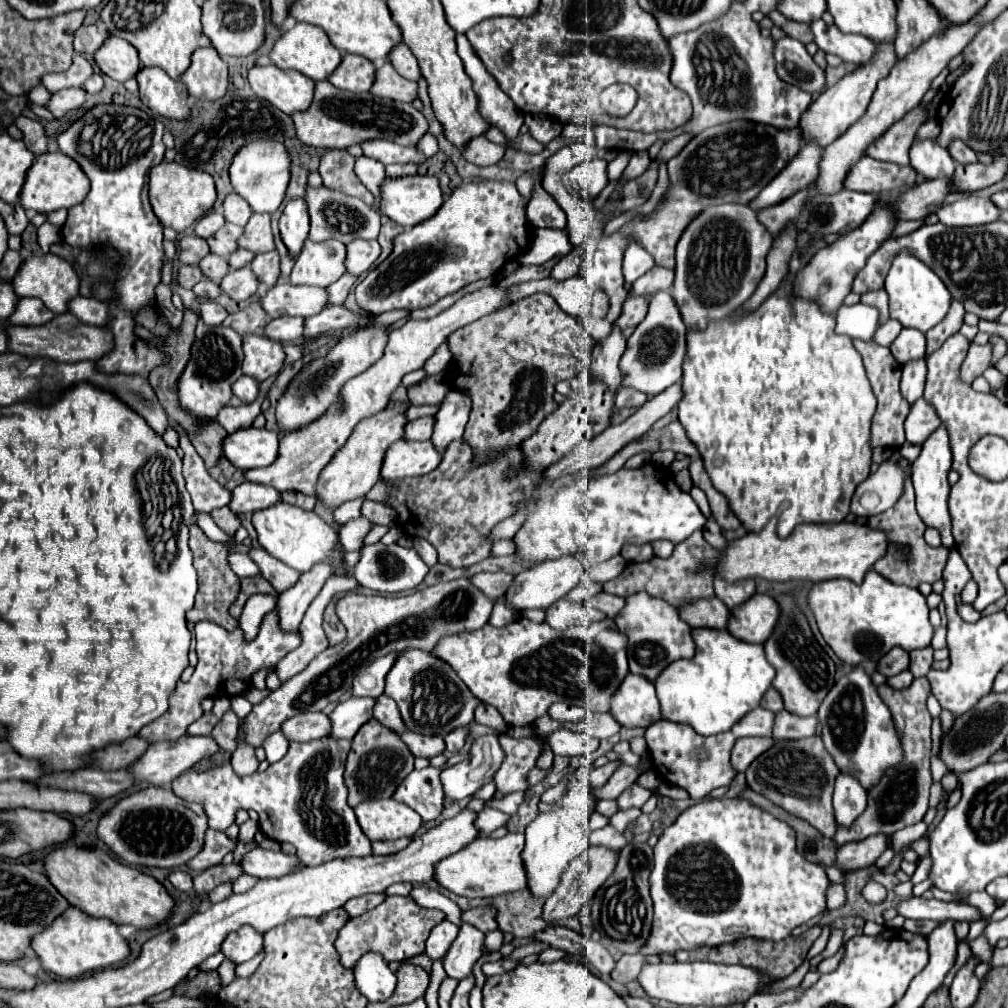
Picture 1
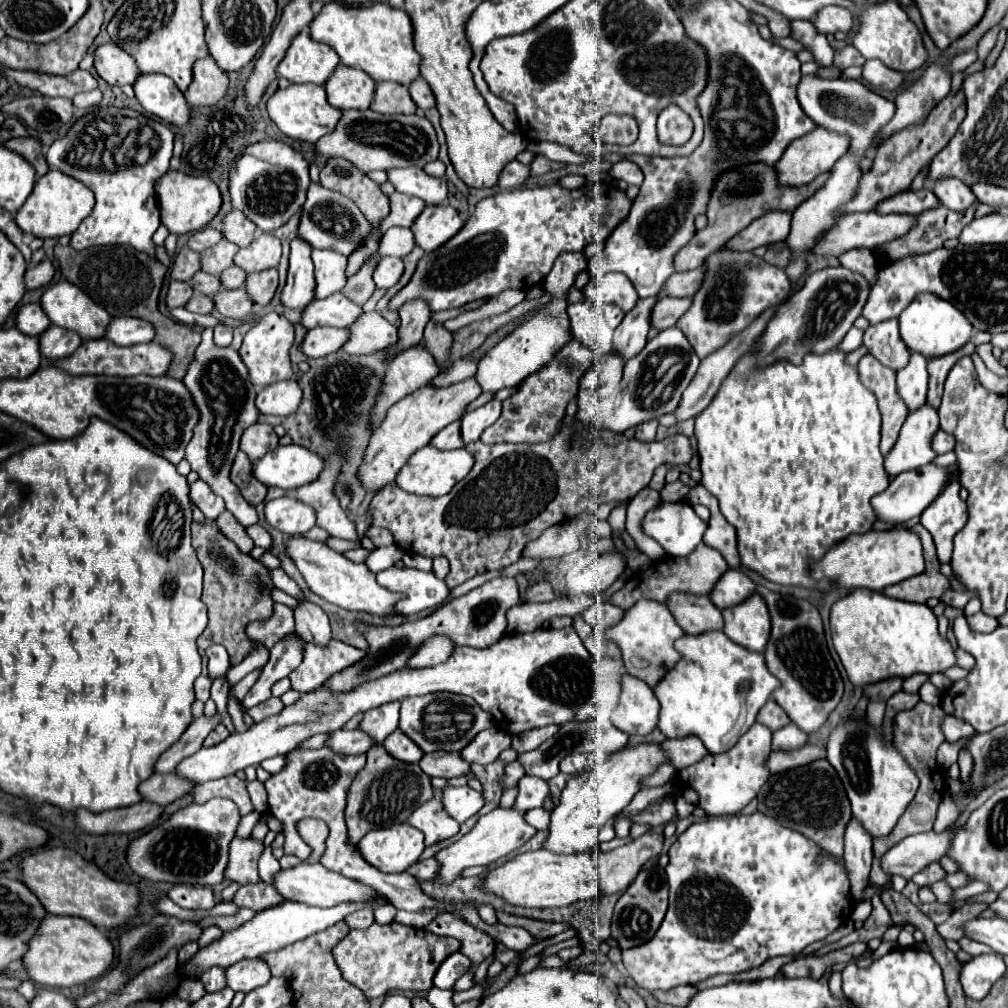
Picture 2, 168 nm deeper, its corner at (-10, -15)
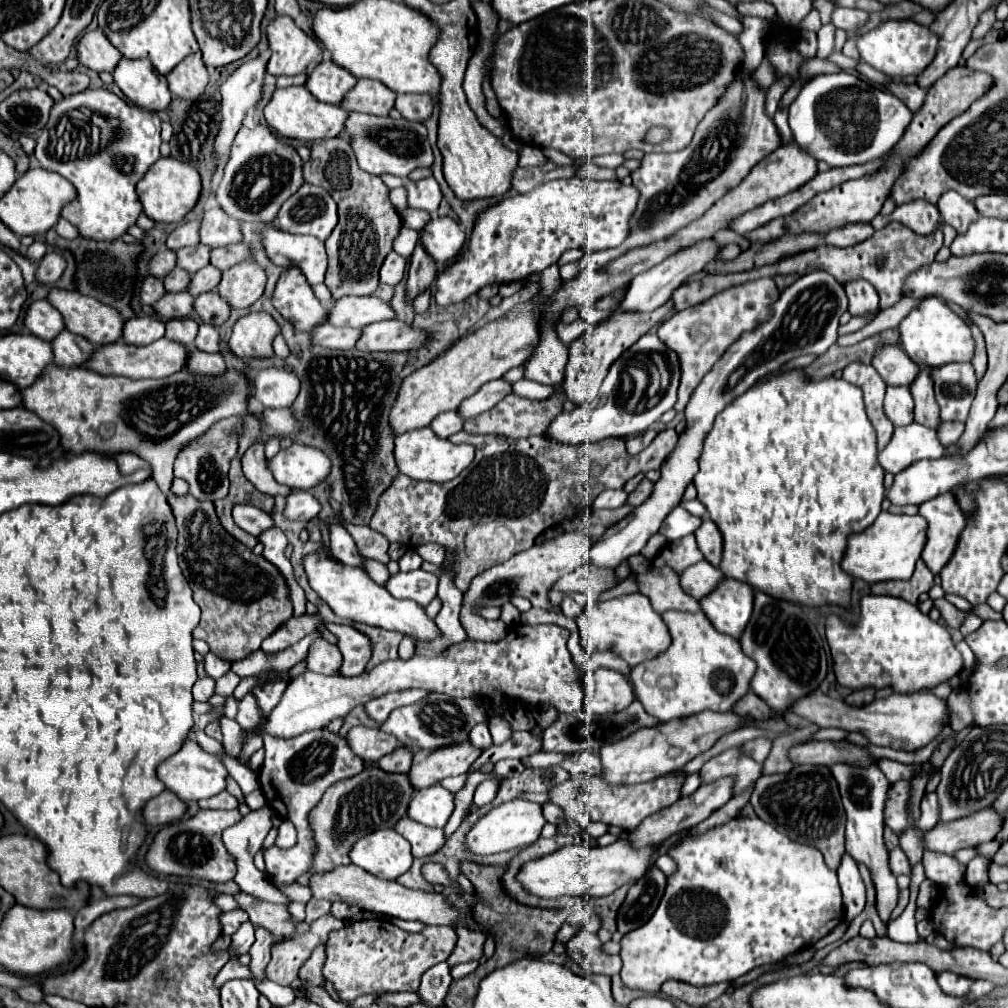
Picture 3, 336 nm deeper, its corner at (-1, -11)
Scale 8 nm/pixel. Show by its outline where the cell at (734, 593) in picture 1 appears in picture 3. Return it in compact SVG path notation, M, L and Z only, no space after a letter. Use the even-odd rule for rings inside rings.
M695 563L695 567L687 567L683 575L679 575L683 591L695 599L703 599L703 595L709 595L717 587L717 583L723 579L723 573L713 567L711 563Z

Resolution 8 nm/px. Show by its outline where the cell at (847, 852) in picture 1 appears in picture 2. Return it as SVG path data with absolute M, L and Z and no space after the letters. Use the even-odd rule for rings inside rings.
M956 829L944 833L928 831L906 837L880 859L880 867L888 875L902 875L904 879L912 879L912 875L922 871L928 863L938 861L946 853L954 833Z

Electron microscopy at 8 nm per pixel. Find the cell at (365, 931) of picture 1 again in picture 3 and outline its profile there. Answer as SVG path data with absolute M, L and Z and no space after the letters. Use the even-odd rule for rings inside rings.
M363 919L329 935L323 975L333 985L343 1005L349 1005L359 995L417 991L421 975L429 967L447 961L455 943L457 935L451 927L425 927L419 933L407 933L387 919Z

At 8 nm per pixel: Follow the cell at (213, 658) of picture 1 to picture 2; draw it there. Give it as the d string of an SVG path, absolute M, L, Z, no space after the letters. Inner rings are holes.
M212 645L212 647L206 649L206 657L208 657L208 675L210 675L210 679L226 677L228 669L230 669L228 651L222 645Z

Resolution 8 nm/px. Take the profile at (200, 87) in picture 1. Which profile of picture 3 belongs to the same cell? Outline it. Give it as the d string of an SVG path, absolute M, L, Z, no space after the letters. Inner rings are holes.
M193 53L185 57L173 71L167 75L169 91L183 99L195 99L205 91L205 85L209 81L207 67L201 59L201 53Z

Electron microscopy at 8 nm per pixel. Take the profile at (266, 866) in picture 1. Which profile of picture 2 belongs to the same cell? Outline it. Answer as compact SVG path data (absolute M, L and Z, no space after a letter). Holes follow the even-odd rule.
M300 863L290 869L280 869L274 875L274 889L288 901L318 905L318 907L332 907L344 901L366 901L376 895L374 889L356 883L352 879L346 879L344 875L338 875L334 871L328 871L326 867L320 867L320 863Z

